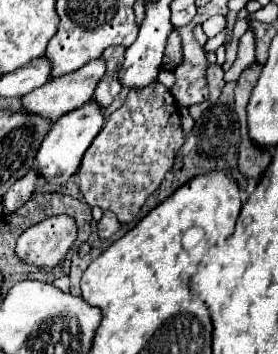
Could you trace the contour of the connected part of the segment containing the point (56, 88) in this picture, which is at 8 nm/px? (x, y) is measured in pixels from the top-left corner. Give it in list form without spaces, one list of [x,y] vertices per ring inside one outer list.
[[[101,57],[91,59],[89,63],[85,63],[85,67],[77,69],[73,73],[61,75],[57,79],[49,79],[45,85],[41,85],[39,89],[35,89],[29,95],[25,95],[23,97],[23,109],[29,111],[29,113],[37,113],[37,115],[49,117],[51,121],[57,121],[61,115],[73,111],[75,107],[85,105],[93,97],[93,91],[95,91],[97,83],[101,81],[103,75],[105,75],[105,59],[101,59]]]

